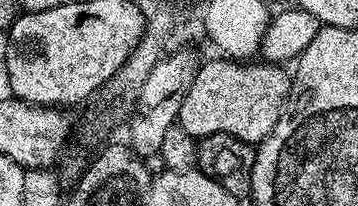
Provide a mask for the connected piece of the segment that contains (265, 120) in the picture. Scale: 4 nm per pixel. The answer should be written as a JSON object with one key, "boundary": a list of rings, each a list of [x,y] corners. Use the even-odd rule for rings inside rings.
{"boundary":[[[219,60],[210,61],[207,65],[206,62],[199,64],[196,79],[192,79],[192,87],[188,87],[188,95],[184,95],[184,103],[180,103],[180,115],[176,124],[184,127],[184,131],[188,131],[188,135],[192,135],[195,139],[223,133],[257,146],[274,130],[287,108],[288,98],[292,93],[291,74],[285,73],[285,68],[281,64],[250,65],[252,63],[243,63],[241,60]]]}

